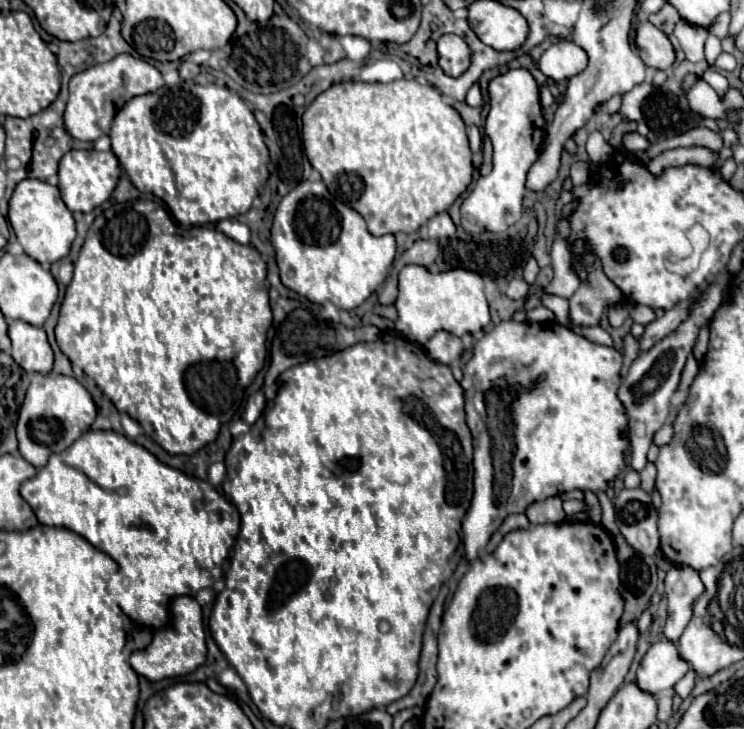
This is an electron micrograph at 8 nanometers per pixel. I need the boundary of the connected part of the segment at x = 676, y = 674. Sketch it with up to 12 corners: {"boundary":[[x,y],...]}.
{"boundary":[[653,643],[637,669],[637,685],[655,695],[673,687],[689,663],[677,643]]}

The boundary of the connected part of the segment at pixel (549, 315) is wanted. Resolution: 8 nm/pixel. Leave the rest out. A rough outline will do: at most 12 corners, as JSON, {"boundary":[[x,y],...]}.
{"boundary":[[544,306],[527,312],[527,320],[553,321],[554,314]]}

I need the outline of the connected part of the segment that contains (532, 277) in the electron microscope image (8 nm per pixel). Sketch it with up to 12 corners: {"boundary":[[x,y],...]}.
{"boundary":[[533,257],[523,267],[523,279],[532,284],[539,274],[539,265]]}

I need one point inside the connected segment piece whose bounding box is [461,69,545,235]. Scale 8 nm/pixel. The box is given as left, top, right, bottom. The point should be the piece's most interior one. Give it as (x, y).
(515, 123)

